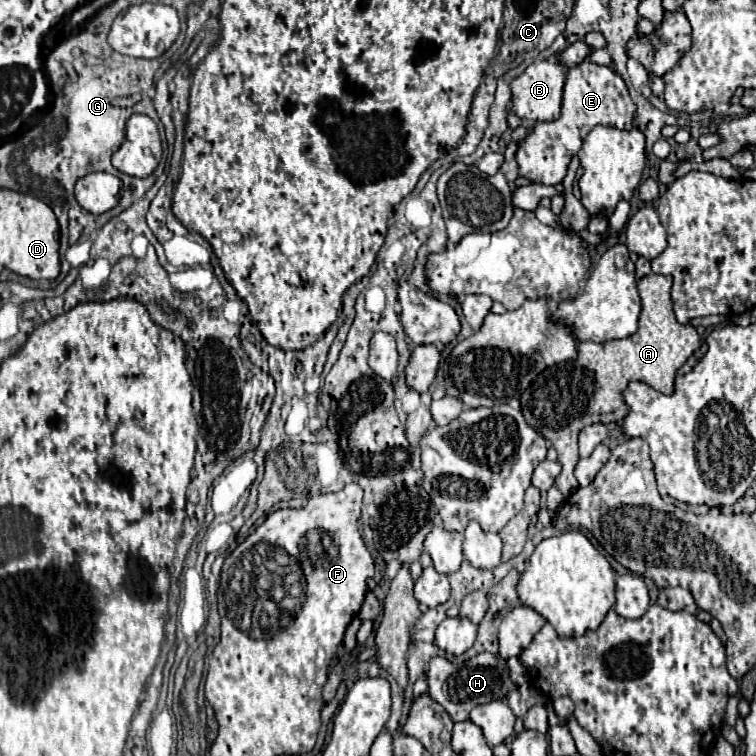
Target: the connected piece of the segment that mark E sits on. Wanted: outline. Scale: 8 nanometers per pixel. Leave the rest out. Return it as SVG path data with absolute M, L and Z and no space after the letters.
M585 60L583 64L569 68L567 72L561 116L555 122L543 122L543 124L537 122L533 132L521 142L515 154L519 174L531 182L557 186L563 182L567 166L571 158L579 152L589 130L593 130L597 124L613 126L619 130L631 130L633 118L635 118L635 104L621 76L607 66L599 66L593 64L591 60Z

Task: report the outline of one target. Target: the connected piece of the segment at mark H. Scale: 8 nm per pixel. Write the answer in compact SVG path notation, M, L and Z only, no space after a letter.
M481 652L469 660L451 658L451 656L435 656L429 662L427 682L429 682L431 698L449 712L453 722L469 720L469 714L475 706L507 698L509 692L515 690L507 662L503 662L499 656L491 652Z

